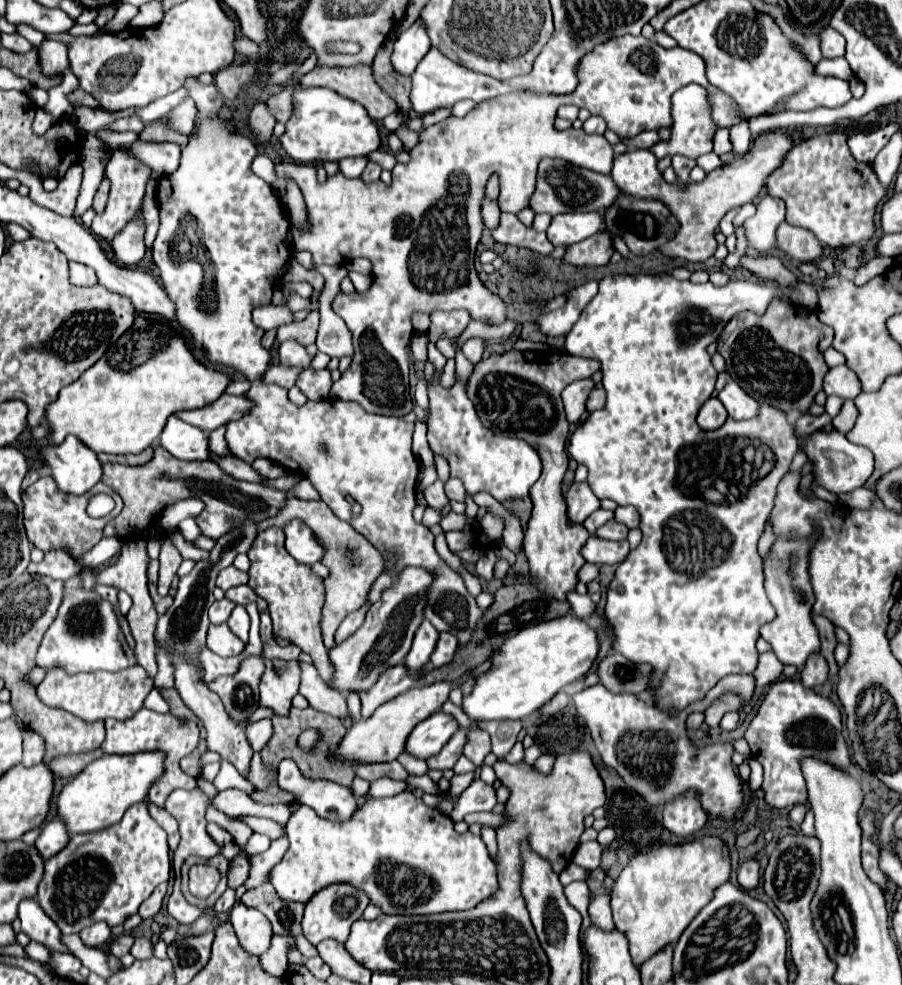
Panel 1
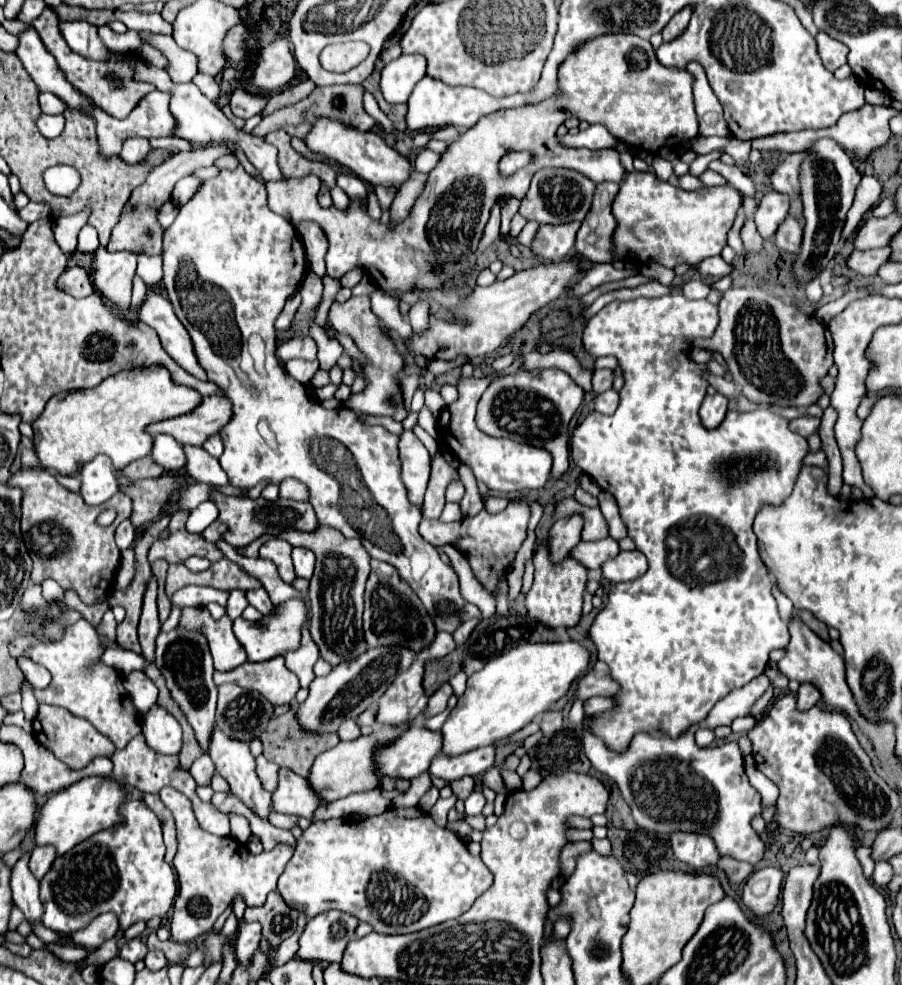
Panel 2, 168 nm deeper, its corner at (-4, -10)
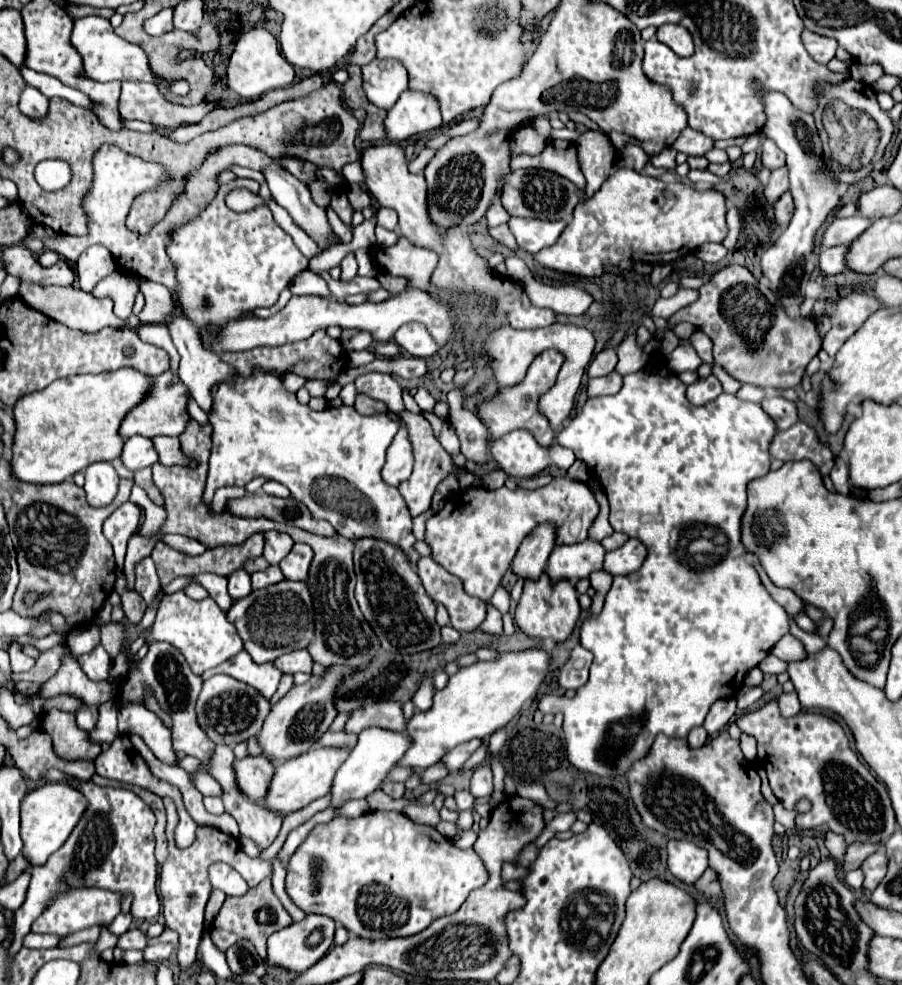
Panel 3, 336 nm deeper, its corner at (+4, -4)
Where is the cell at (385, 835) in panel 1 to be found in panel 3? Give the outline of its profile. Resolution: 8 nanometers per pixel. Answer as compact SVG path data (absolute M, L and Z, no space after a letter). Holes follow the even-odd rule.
M368 810L366 814L362 814L360 818L344 818L344 816L334 816L328 822L316 824L310 834L306 836L306 840L296 848L296 852L290 858L290 866L288 866L288 874L286 874L286 892L292 898L292 902L302 908L306 914L324 914L328 918L332 918L334 922L340 922L350 934L360 936L360 938L368 938L368 940L380 940L380 938L404 938L404 936L412 936L416 932L422 932L424 928L428 928L428 924L432 924L436 918L446 916L446 914L454 914L464 900L468 898L468 894L474 888L480 888L482 884L486 884L484 880L488 880L488 872L480 860L480 856L468 848L468 850L460 850L456 848L446 836L442 836L436 828L426 826L426 824L414 824L408 816L404 816L402 812L376 812L376 810Z

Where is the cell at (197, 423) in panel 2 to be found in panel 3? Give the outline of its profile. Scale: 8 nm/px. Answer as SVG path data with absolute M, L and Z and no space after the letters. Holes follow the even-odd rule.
M170 370L162 372L160 376L152 376L150 396L144 396L140 406L132 408L132 412L128 412L128 416L122 420L120 436L124 440L128 440L134 434L148 436L148 438L154 438L154 436L160 436L160 434L162 436L180 436L186 428L188 418L190 418L188 412L186 412L186 396L188 396L188 388Z

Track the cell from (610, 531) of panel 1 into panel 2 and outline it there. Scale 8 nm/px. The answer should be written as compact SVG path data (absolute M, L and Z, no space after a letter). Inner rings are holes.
M602 538L600 542L580 542L570 556L576 558L578 562L584 562L584 566L590 568L600 568L600 564L604 564L606 560L614 558L620 552L620 546L614 538Z

